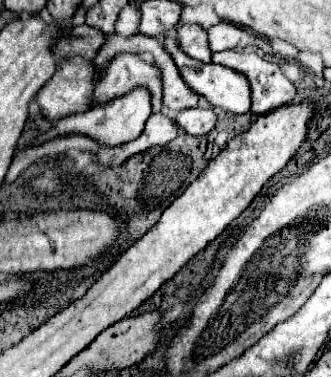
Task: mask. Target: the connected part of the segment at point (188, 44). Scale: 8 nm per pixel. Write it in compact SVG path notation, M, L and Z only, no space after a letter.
M183 24L177 28L177 40L179 46L183 48L185 54L189 54L195 60L201 62L211 62L213 52L209 50L207 42L207 30L201 28L199 24Z

